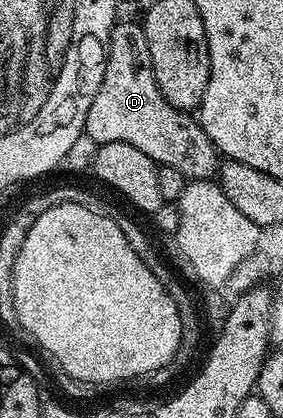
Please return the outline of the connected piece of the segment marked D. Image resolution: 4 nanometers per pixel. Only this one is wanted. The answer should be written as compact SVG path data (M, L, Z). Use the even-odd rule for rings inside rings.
M117 21L112 27L112 34L106 39L106 49L106 72L102 76L102 84L98 84L94 104L90 104L90 112L86 112L84 133L88 134L97 146L131 144L132 147L138 148L138 152L146 152L146 156L150 156L150 160L155 162L157 167L178 168L178 172L182 172L189 180L215 179L222 162L221 155L210 136L206 136L206 132L200 127L199 121L191 113L174 108L168 103L166 96L162 96L154 80L154 68L150 64L150 44L144 35L143 25L139 21Z

